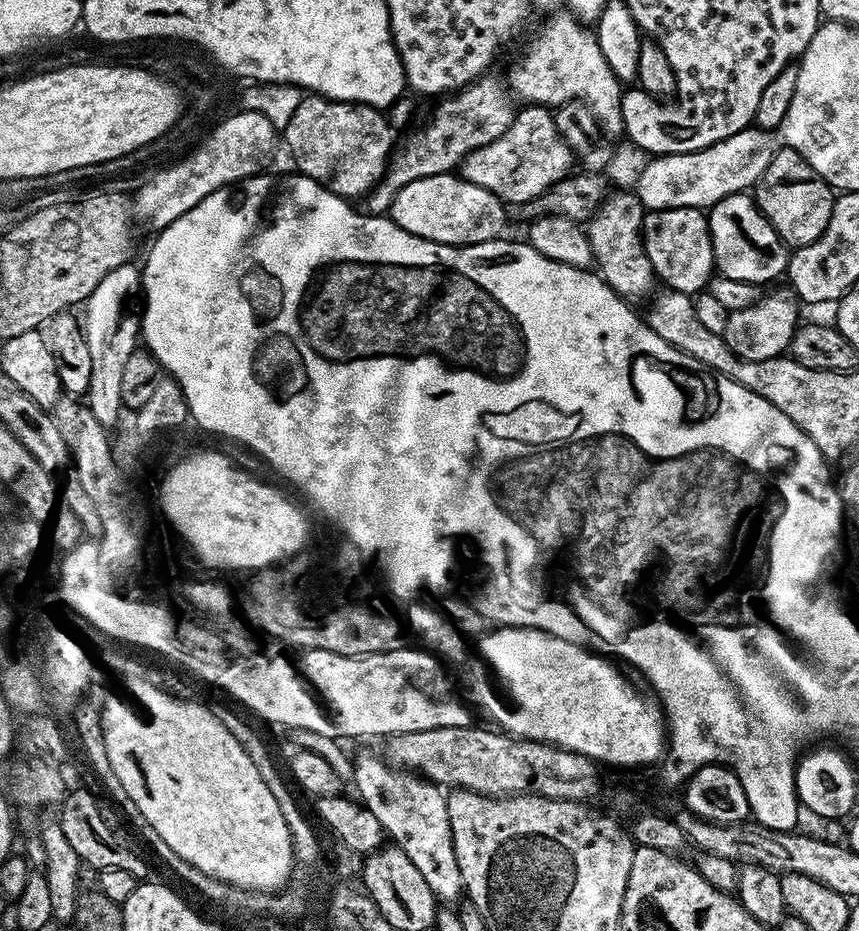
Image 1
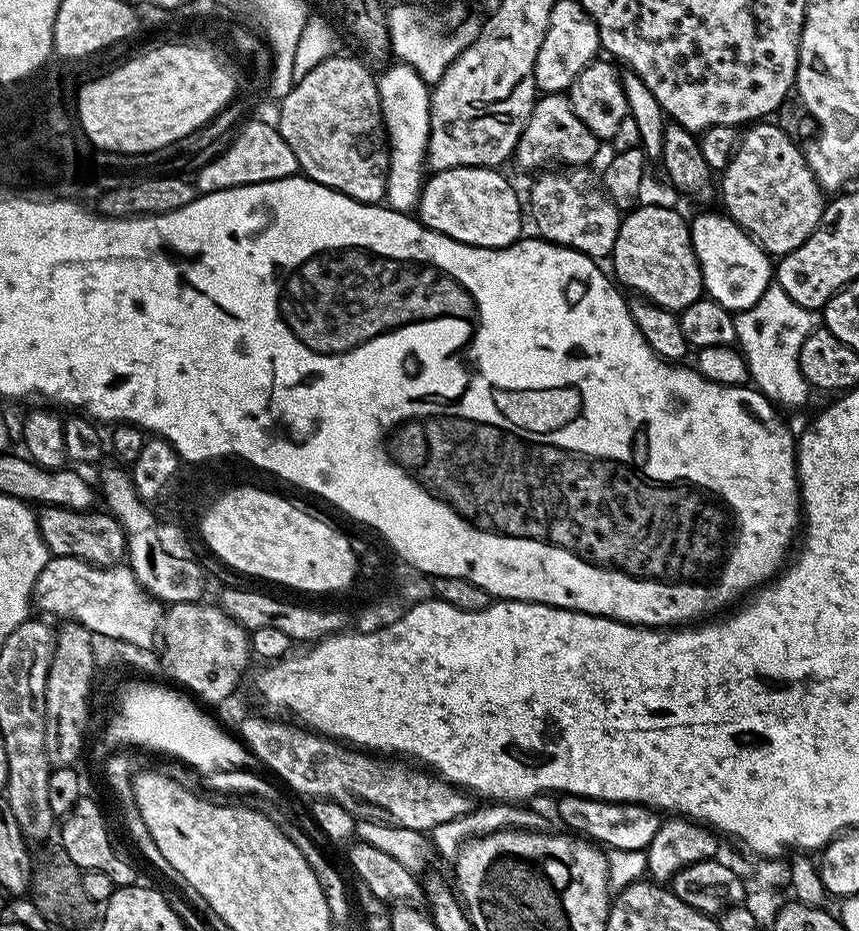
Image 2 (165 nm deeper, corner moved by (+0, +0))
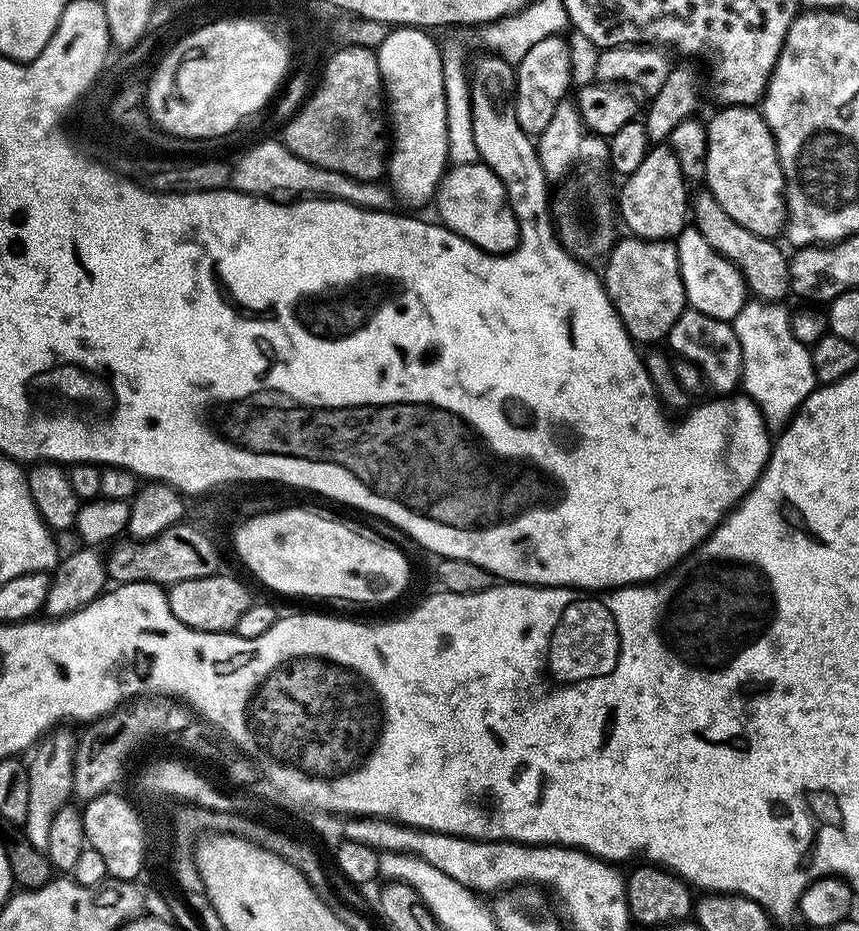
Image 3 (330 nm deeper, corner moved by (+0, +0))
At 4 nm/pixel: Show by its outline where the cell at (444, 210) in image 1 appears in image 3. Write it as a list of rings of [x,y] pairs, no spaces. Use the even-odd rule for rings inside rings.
[[[482,162],[449,167],[436,190],[434,205],[440,211],[439,223],[468,240],[482,252],[503,254],[512,251],[520,241],[520,227],[509,189]]]

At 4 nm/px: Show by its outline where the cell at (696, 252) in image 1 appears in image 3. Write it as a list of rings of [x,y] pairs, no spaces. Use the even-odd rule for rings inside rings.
[[[631,234],[625,237],[625,240],[620,238],[613,243],[612,251],[603,261],[604,289],[607,290],[614,310],[620,315],[620,321],[633,341],[640,346],[656,346],[667,337],[668,331],[674,326],[674,322],[678,322],[688,303],[682,286],[682,272],[678,266],[676,245],[667,240],[639,240]]]

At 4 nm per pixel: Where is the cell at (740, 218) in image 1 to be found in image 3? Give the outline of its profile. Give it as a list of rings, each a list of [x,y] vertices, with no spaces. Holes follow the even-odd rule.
[[[685,226],[675,237],[674,243],[682,272],[682,286],[688,299],[687,307],[710,314],[710,318],[732,322],[750,296],[740,271],[729,260],[722,258],[722,254],[714,251],[706,238],[698,234],[695,226]]]

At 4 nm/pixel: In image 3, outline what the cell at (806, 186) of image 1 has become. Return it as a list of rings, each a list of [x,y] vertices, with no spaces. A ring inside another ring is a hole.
[[[724,106],[719,111],[706,124],[703,183],[707,191],[718,198],[718,206],[722,206],[722,210],[726,210],[734,222],[759,236],[779,237],[786,219],[784,175],[770,126],[752,106]]]

